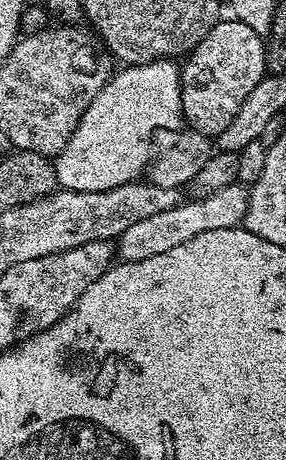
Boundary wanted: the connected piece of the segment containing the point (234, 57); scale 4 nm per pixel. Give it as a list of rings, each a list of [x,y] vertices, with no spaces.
[[[223,17],[186,56],[181,67],[183,122],[190,130],[217,137],[237,117],[245,97],[253,93],[257,81],[268,74],[265,65],[264,36],[258,35],[240,19]]]

